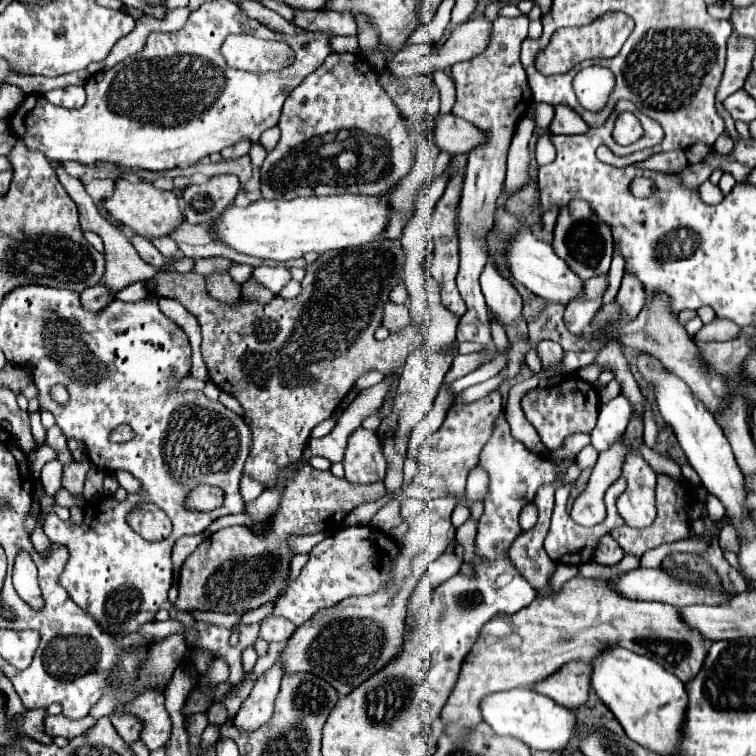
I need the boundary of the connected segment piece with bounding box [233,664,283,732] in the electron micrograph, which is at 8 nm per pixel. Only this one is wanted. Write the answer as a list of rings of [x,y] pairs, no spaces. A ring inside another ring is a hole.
[[[275,664],[255,682],[251,694],[235,714],[233,726],[237,726],[243,732],[253,732],[273,716],[273,702],[279,692],[281,676],[283,676],[281,664]]]

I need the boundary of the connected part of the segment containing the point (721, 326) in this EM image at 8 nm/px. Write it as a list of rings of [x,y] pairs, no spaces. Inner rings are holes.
[[[715,318],[711,324],[705,324],[697,334],[695,340],[707,342],[707,340],[729,340],[729,338],[737,338],[741,334],[741,328],[729,320],[721,320]]]

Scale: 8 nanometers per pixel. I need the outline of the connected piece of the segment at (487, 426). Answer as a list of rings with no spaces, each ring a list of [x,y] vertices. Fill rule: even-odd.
[[[493,390],[481,400],[475,402],[455,402],[449,412],[445,422],[437,432],[433,432],[427,442],[423,444],[419,458],[423,462],[421,474],[407,486],[401,494],[397,494],[393,500],[389,500],[371,520],[371,526],[383,530],[389,534],[389,530],[395,526],[395,520],[399,518],[399,508],[401,502],[407,498],[419,498],[419,500],[433,500],[443,494],[453,494],[457,497],[465,496],[467,474],[469,470],[479,462],[479,454],[489,440],[489,432],[493,430],[493,420],[503,412],[501,406],[501,394]],[[459,472],[461,475],[459,475]]]

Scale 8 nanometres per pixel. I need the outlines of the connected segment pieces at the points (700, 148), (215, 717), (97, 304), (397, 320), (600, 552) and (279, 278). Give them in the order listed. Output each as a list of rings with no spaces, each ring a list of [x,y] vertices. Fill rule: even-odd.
[[[697,144],[695,148],[687,150],[687,160],[689,160],[689,164],[697,164],[699,160],[703,160],[709,150],[711,150],[711,148],[705,148],[705,144]]]
[[[219,702],[219,704],[211,704],[209,710],[207,710],[207,718],[209,718],[209,724],[215,724],[215,726],[223,724],[223,722],[227,720],[227,712],[225,712],[223,702]]]
[[[101,282],[81,292],[81,306],[89,312],[99,312],[105,306],[105,288],[101,288]]]
[[[387,302],[383,308],[383,326],[389,332],[399,332],[401,328],[405,328],[409,322],[409,312],[403,304],[395,304],[395,302]]]
[[[609,534],[599,540],[597,550],[593,552],[593,560],[599,562],[599,564],[605,564],[605,566],[613,566],[621,558],[623,558],[623,552],[621,552],[621,548],[615,544],[615,540]]]
[[[259,266],[251,274],[253,280],[263,284],[265,288],[271,290],[271,294],[279,294],[281,288],[291,280],[291,272],[285,266]]]

